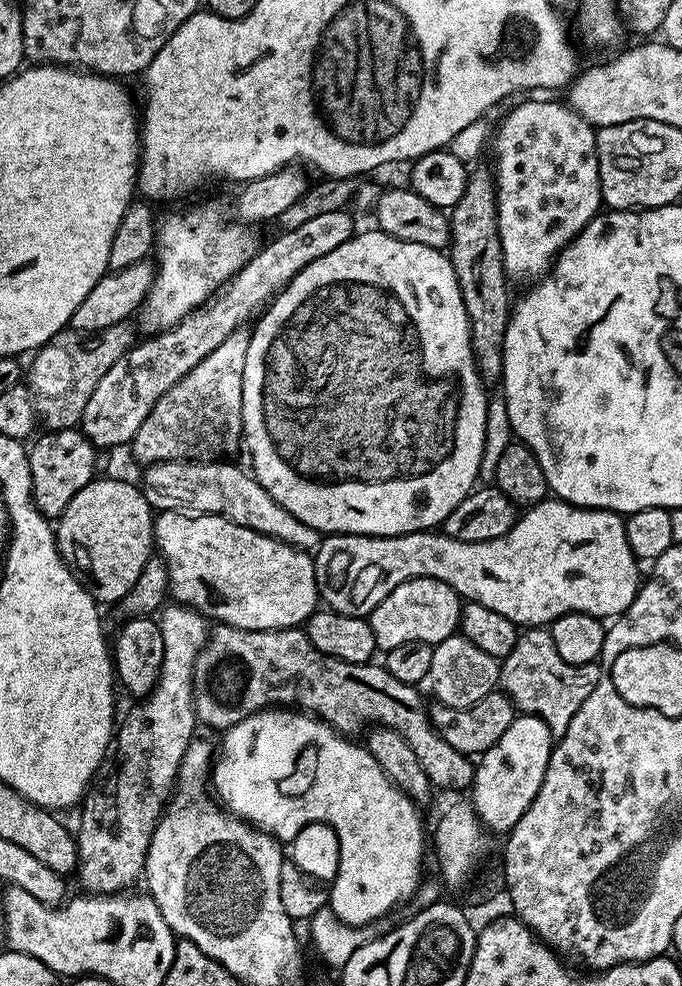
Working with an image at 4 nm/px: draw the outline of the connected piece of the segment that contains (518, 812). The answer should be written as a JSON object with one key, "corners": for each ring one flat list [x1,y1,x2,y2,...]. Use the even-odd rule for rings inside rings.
{"corners":[[518,714,514,718,514,722,510,722,506,734,502,734,502,738,498,738,498,742,494,742,494,746,490,746,490,750,480,753,474,764,476,773,470,789,470,803,476,810,477,818,489,833,507,834,511,832,518,826,518,818,522,818,522,814,526,814,526,810,530,810,530,806,542,786,542,778,546,778,546,766,550,762,553,747,552,735,546,722,542,722,542,718]]}

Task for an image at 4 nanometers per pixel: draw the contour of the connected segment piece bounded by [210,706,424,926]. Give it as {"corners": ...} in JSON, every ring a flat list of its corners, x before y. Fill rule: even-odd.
{"corners":[[273,706,264,708,260,712,250,714,250,718,242,718,232,728,223,733,224,741,218,744,218,755,214,760,214,767,210,772,210,784,216,787,216,792,220,795,219,803,233,817,246,820,255,828,261,828,263,832,270,833,281,842,291,842,299,831,308,828,312,824,323,825,331,828,338,836,341,843,340,865,338,866,336,879,330,888,330,907,334,914,342,923,353,926,375,925,382,919,395,904,400,904,403,900,411,901,418,887,422,883,420,871,424,868,424,820,420,817,421,809,406,795,398,786,386,778,382,766,378,766,376,759,368,753,367,747,363,743,355,744,357,741,352,738,345,738,330,725,315,715,309,714,303,710,293,710,288,706]]}

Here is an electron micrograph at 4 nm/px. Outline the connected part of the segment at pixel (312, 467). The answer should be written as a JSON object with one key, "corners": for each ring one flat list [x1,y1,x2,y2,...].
{"corners":[[379,230,371,231,357,231,346,242,342,242,342,246,338,246,338,250,330,250,330,254,310,262,286,285,284,291,263,309,262,315,259,317,261,320,255,321,256,329,253,327,250,332,250,346,246,350,246,370,242,374,242,422,244,423,242,444,246,452,248,448,248,456,252,459,251,471,257,482,266,490,266,494,270,494,270,498,274,498,274,502,278,502,278,506,290,510,290,514,294,514,294,518,302,518,302,522,306,522,306,526,314,526,314,530,318,530,322,534,404,536,407,532,422,532,443,525,445,518,454,510,454,506,458,506,458,502,462,502,462,498,466,498,469,492,477,487,479,464,482,462,484,439,486,438,490,392,484,381,480,379,480,371,476,369,476,356,472,352,466,306,462,302,458,278,452,269,451,259,441,249,399,240,393,236,387,236,386,233]]}

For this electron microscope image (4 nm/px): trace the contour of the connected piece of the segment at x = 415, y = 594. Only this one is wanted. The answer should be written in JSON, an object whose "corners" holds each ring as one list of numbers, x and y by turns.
{"corners":[[414,578,394,586,382,602,366,617,370,630,374,630,374,642,381,653,394,650,405,642,426,642,437,645,446,638,457,635,460,627,462,597,446,582,434,578]]}

